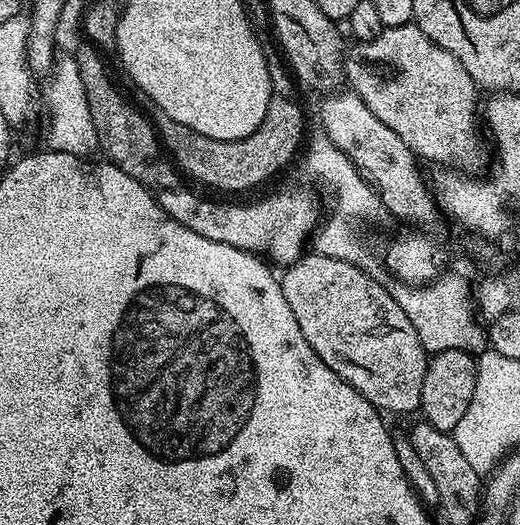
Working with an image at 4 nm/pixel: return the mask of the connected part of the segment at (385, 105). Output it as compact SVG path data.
M416 22L384 28L379 38L371 38L371 42L359 40L352 46L353 49L350 47L344 53L344 83L363 101L367 110L383 122L383 126L395 130L395 134L407 142L414 156L437 164L433 166L466 174L481 174L490 167L491 152L481 141L482 129L479 127L479 89L471 74L463 70L463 62L459 62L455 54L447 54L443 46L431 42Z

